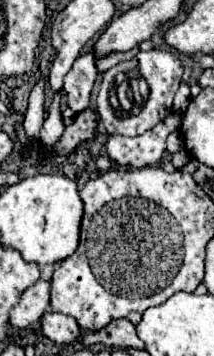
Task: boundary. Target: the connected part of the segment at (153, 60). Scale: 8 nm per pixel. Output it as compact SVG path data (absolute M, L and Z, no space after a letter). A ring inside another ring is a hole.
M148 50L148 52L138 52L132 60L126 60L126 62L120 62L116 66L112 66L110 70L106 70L102 74L102 82L100 82L100 90L98 90L98 116L100 116L100 122L104 124L106 132L108 134L120 134L120 136L140 136L144 132L148 132L150 128L154 128L160 120L164 120L170 112L172 112L172 100L174 100L174 94L180 86L180 80L182 80L182 72L184 72L184 66L180 62L178 56L174 56L172 52L166 52L166 50ZM128 70L138 70L142 74L142 78L148 82L150 86L150 98L148 102L144 104L144 108L136 114L136 116L120 116L112 106L110 106L110 100L108 100L108 94L110 94L110 88L114 86L114 76L118 72L128 72Z

